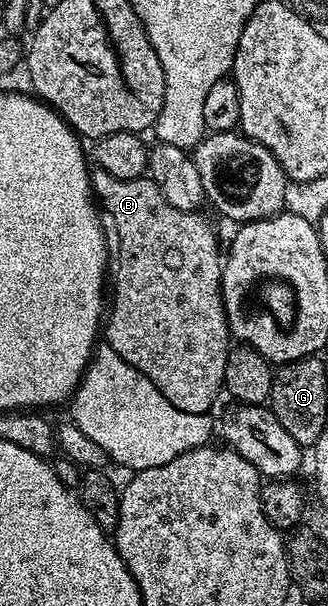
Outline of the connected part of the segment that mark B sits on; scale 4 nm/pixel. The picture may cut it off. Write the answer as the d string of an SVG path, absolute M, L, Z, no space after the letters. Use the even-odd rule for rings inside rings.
M95 169L92 174L92 193L100 207L102 228L106 231L108 278L112 283L112 290L114 286L114 311L111 314L109 311L108 321L104 326L105 341L124 361L132 364L132 368L136 368L144 376L148 376L148 380L152 380L152 384L156 384L156 388L160 388L160 396L164 396L164 400L168 400L168 404L180 408L180 412L210 414L213 411L214 401L218 398L218 393L221 395L224 390L224 368L232 349L232 335L222 299L222 267L224 262L220 254L218 258L218 238L214 235L213 228L206 223L205 213L172 208L172 204L168 204L168 200L164 200L162 189L159 188L158 183L151 180L149 176L120 180L108 172Z

